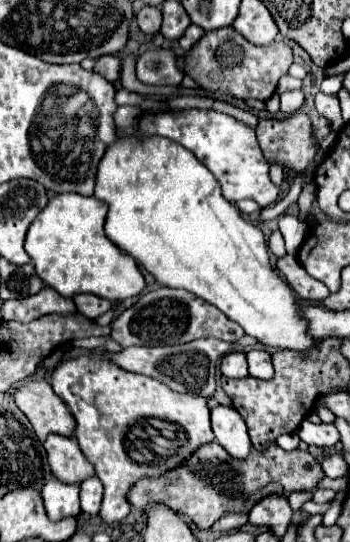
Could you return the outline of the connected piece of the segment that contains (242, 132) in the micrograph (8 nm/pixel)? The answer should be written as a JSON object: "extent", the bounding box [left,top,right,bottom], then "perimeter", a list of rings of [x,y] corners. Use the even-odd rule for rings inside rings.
{"extent":[139,110,279,208],"perimeter":[[[167,110],[159,114],[143,114],[139,128],[143,130],[143,134],[165,136],[191,150],[215,174],[223,188],[223,196],[229,202],[251,198],[259,204],[259,208],[275,204],[279,186],[275,186],[269,178],[269,162],[263,158],[263,150],[259,150],[255,130],[237,122],[235,118],[215,110]]]}

